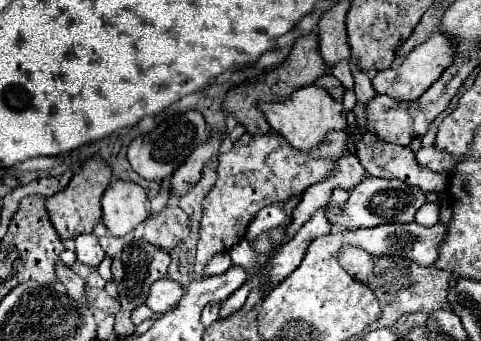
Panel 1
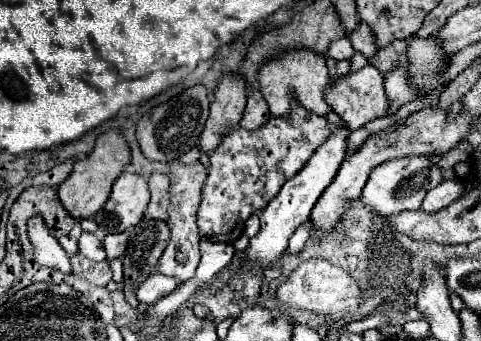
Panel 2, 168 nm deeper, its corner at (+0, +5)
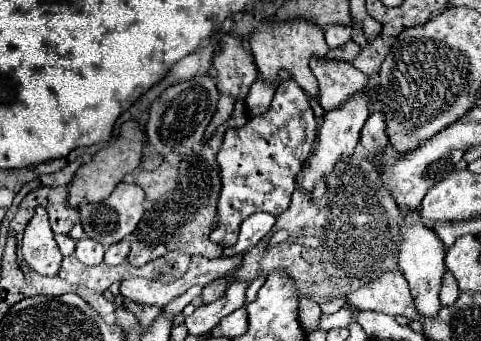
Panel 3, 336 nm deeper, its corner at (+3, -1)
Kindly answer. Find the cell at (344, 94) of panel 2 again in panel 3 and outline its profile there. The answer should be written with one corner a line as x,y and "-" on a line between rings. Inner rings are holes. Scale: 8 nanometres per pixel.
311,58
311,70
319,80
319,102
325,112
341,106
351,94
371,88
369,76
361,74
349,62

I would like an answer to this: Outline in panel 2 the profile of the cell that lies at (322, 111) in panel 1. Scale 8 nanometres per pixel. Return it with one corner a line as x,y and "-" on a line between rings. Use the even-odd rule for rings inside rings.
294,50
294,52
284,54
278,60
264,64
258,70
258,84
260,84
260,92
264,100
270,106
272,116
278,116
278,118
288,116
292,110
292,102
298,102
308,112
314,112
318,116
326,116
328,112
332,112
330,104
326,102
326,90
330,86
330,76
328,76
324,58
314,52

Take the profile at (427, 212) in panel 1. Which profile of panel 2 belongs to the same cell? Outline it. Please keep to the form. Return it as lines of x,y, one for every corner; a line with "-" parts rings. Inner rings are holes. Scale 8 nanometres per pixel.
456,178
446,180
426,194
426,198
422,202
422,210
428,214
434,214
434,212
446,208
448,204
456,202
462,196
462,192
464,192
464,186
460,184
460,180
456,180

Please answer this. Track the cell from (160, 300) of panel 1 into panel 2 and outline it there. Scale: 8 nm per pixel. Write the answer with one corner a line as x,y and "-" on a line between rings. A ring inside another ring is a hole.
152,274
136,292
138,300
144,304
154,304
156,300
168,296
178,286
178,280
172,280
172,276

